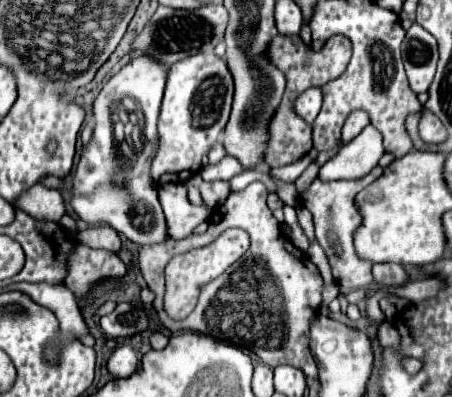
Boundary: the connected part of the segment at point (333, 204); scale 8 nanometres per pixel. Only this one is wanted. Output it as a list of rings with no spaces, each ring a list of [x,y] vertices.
[[[378,165],[372,169],[372,173],[368,173],[362,179],[340,179],[340,181],[314,179],[312,185],[300,193],[302,205],[316,219],[314,221],[316,241],[320,243],[320,247],[324,249],[324,253],[328,257],[328,263],[332,267],[332,273],[334,273],[338,287],[342,287],[344,291],[368,287],[372,283],[372,265],[368,261],[360,261],[356,255],[356,249],[354,249],[354,237],[352,235],[354,235],[354,229],[358,229],[358,225],[362,223],[362,217],[358,213],[358,209],[354,207],[354,197],[360,189],[364,189],[372,181],[376,181],[382,171],[384,169]]]

